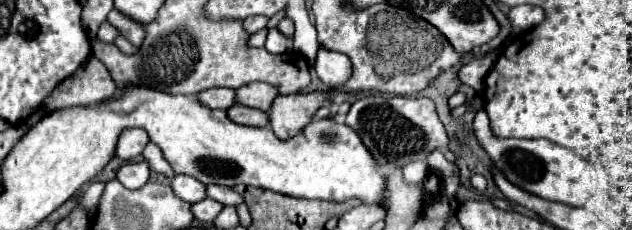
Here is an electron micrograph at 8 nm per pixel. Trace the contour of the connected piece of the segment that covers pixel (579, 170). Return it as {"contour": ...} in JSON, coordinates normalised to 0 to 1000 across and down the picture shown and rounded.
{"contour":[[[766,470],[753,487],[750,513],[750,574],[759,609],[759,635],[769,652],[769,670],[778,687],[782,722],[816,809],[826,826],[848,843],[854,861],[873,870],[873,878],[892,878],[902,896],[921,896],[927,870],[927,800],[943,800],[940,722],[918,687],[915,670],[902,661],[899,643],[889,643],[870,609],[794,609],[785,600],[775,565],[775,526]]]}

